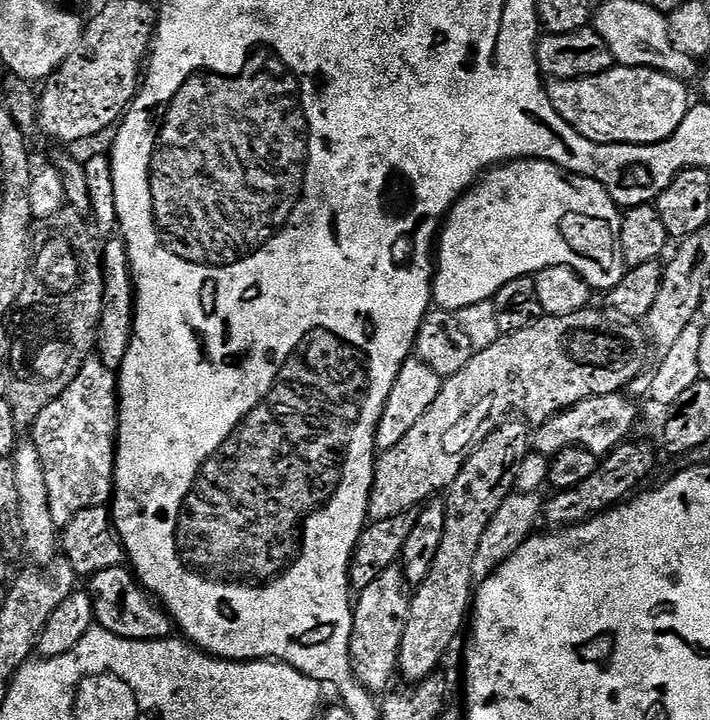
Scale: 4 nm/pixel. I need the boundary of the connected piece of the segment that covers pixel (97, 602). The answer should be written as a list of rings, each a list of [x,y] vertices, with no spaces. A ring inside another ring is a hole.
[[[127,567],[102,570],[90,578],[90,595],[96,610],[95,623],[127,640],[167,640],[173,635],[174,621],[167,608],[151,595]]]

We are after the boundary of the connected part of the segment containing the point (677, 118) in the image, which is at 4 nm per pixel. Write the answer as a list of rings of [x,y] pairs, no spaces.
[[[614,66],[609,72],[577,80],[549,79],[546,87],[554,110],[558,110],[558,114],[562,114],[582,138],[590,138],[595,144],[657,144],[676,133],[690,107],[689,85],[653,68]]]

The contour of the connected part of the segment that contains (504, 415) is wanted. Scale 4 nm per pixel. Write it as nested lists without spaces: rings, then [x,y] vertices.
[[[589,306],[578,310],[574,314],[562,314],[561,316],[541,316],[530,326],[526,326],[526,330],[518,330],[517,332],[509,332],[501,334],[498,339],[490,346],[473,351],[470,362],[466,362],[466,366],[462,366],[462,370],[458,370],[458,374],[447,377],[441,383],[438,398],[434,398],[434,402],[430,406],[430,410],[426,410],[426,414],[422,414],[422,418],[418,418],[418,422],[414,422],[413,429],[410,434],[406,434],[406,438],[402,438],[402,442],[398,442],[398,446],[394,446],[390,450],[380,452],[376,462],[376,473],[372,479],[372,493],[368,499],[368,515],[373,521],[394,518],[404,513],[411,513],[413,510],[419,509],[425,502],[433,499],[437,494],[443,493],[451,488],[454,478],[458,478],[458,474],[462,470],[462,466],[470,458],[470,454],[479,444],[490,435],[495,428],[499,428],[513,414],[523,418],[529,425],[539,426],[545,424],[551,416],[556,416],[560,412],[564,412],[567,408],[572,408],[578,402],[582,402],[591,396],[601,396],[602,394],[614,394],[621,390],[627,389],[632,381],[637,380],[645,371],[644,355],[647,354],[648,348],[650,352],[650,344],[640,333],[641,325],[631,320],[617,318],[611,311],[603,310],[599,312],[595,306]]]

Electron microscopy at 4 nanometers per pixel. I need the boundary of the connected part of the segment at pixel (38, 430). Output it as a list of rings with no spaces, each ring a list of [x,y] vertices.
[[[89,358],[78,378],[42,414],[30,429],[39,450],[50,490],[50,514],[57,526],[72,521],[82,510],[105,507],[114,495],[116,446],[120,434],[118,376],[98,358]]]

